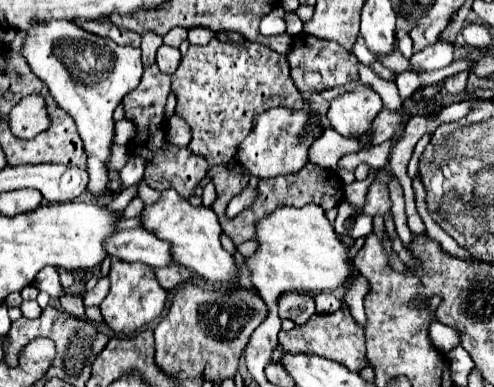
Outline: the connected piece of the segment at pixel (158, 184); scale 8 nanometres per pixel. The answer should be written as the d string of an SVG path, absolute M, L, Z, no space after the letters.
M156 64L148 66L142 74L140 86L128 92L122 100L124 106L124 118L132 120L136 126L136 136L128 142L128 150L132 156L142 156L146 160L144 180L152 190L168 190L174 188L182 198L194 196L194 190L198 184L206 178L208 162L196 154L192 154L190 148L178 148L166 140L164 132L164 110L166 110L167 98L171 92L171 76L162 74Z

